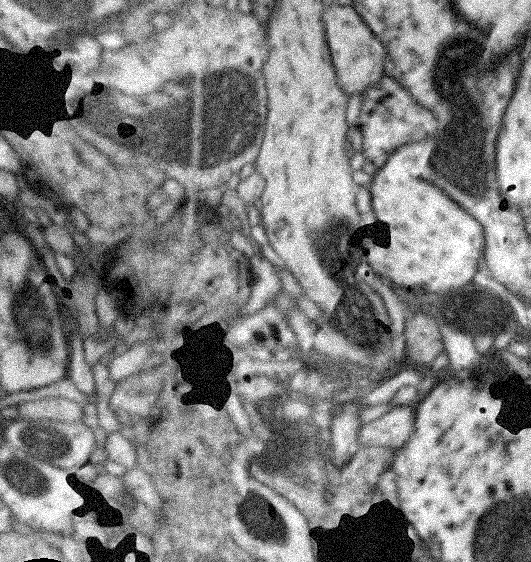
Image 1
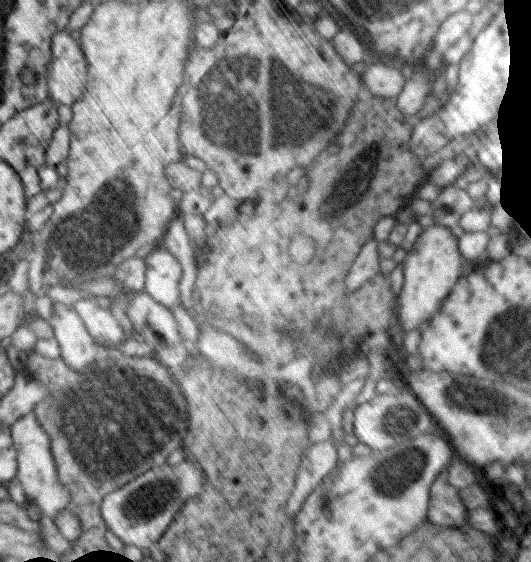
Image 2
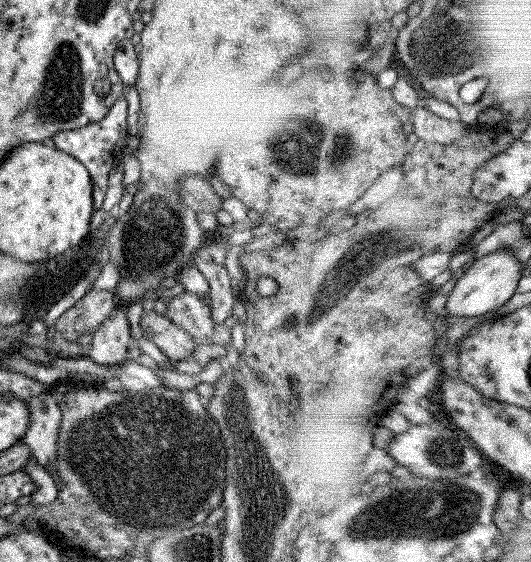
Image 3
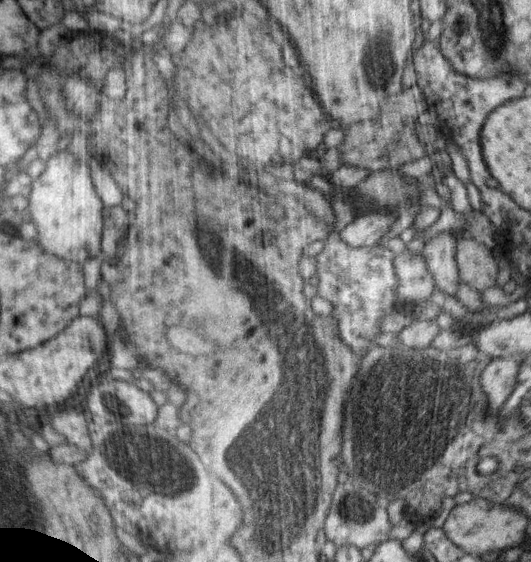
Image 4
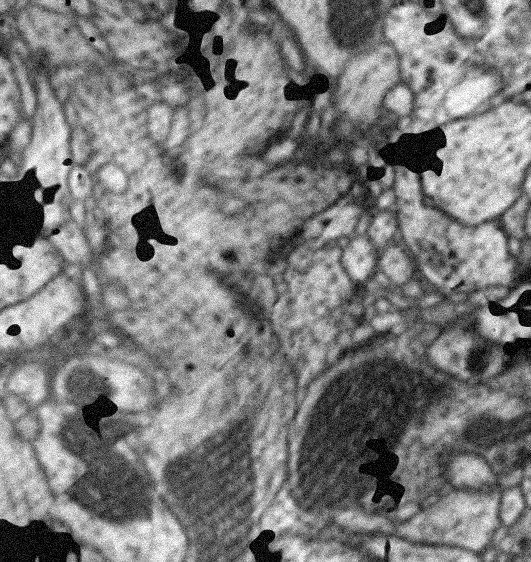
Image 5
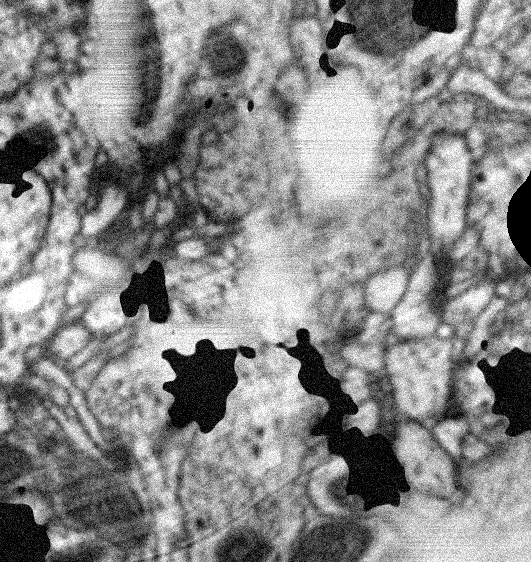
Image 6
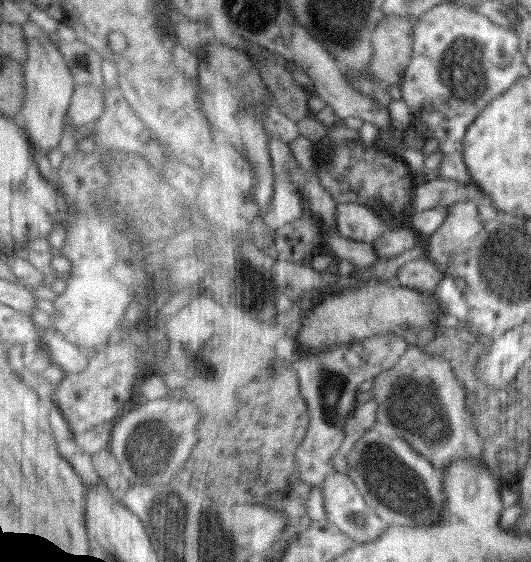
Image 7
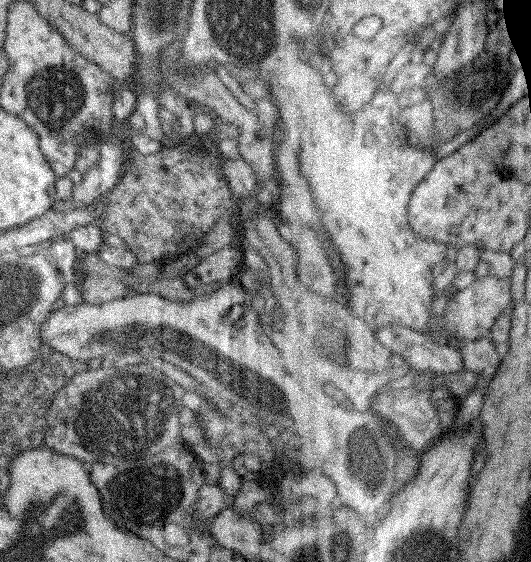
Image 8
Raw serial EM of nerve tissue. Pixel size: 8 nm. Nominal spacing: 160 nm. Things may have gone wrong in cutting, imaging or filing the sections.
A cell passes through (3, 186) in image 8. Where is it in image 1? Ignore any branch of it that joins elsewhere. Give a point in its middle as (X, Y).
(415, 238)

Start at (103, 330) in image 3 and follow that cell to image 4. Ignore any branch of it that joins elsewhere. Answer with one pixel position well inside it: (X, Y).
(440, 252)

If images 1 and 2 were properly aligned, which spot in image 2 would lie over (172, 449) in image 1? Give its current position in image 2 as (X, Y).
(280, 453)

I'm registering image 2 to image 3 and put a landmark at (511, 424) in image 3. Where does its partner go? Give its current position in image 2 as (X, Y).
(454, 393)

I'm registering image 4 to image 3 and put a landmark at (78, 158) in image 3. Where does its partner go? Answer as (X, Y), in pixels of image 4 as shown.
(487, 116)

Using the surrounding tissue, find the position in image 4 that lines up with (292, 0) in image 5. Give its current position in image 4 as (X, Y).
(309, 28)

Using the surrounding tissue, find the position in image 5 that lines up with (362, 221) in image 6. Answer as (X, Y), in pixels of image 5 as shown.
(127, 131)

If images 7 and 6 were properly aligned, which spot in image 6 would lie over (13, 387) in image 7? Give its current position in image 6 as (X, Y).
(494, 440)

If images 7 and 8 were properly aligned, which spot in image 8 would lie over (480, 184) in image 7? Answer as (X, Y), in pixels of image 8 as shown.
(46, 216)

